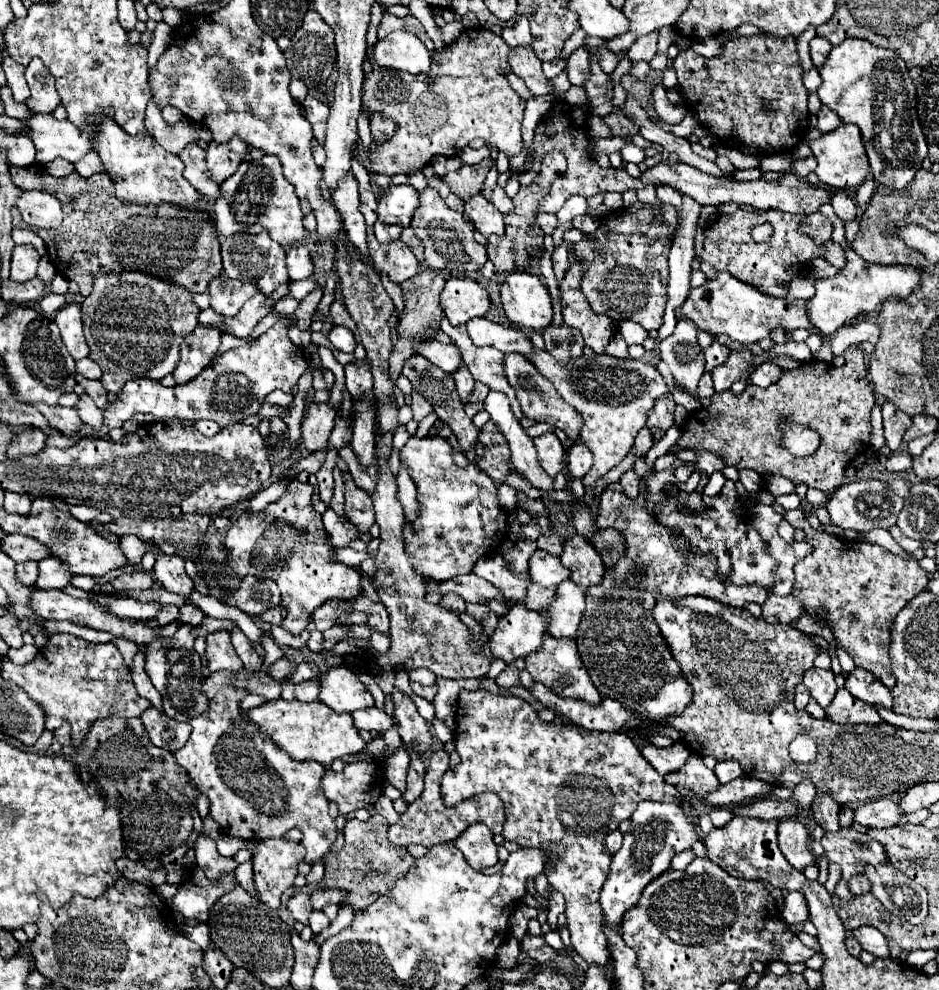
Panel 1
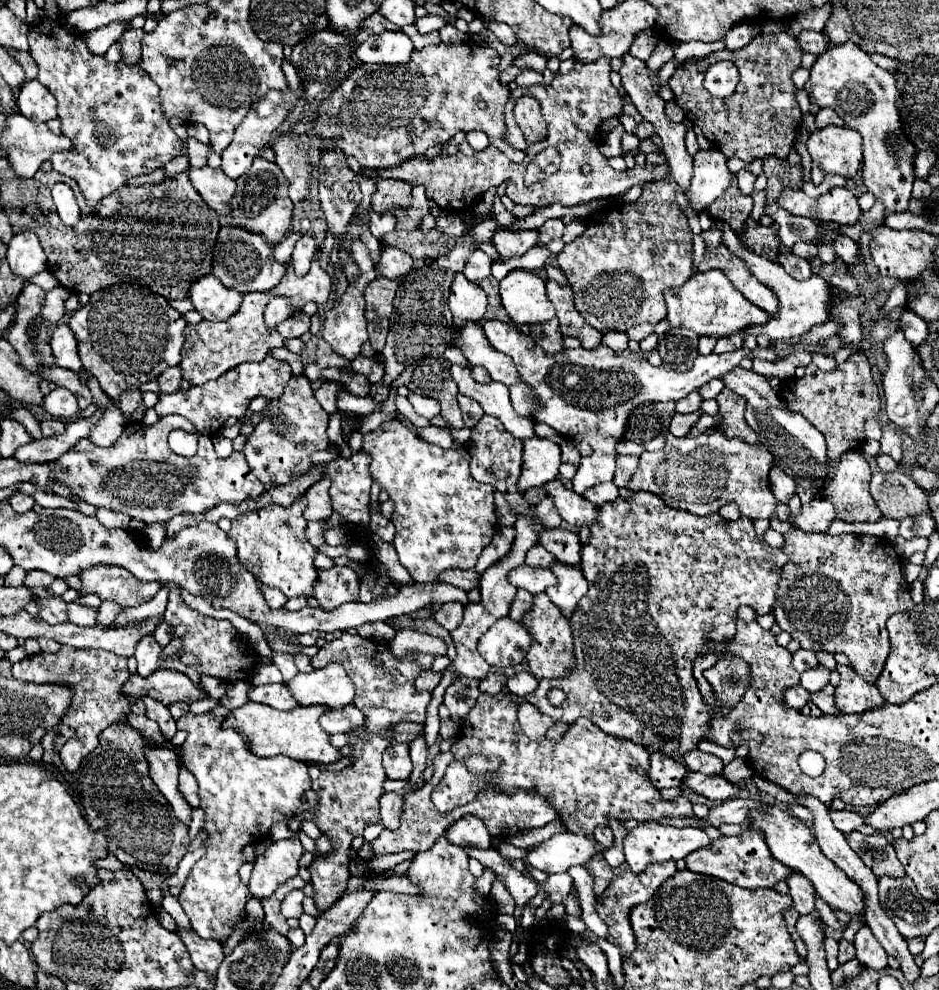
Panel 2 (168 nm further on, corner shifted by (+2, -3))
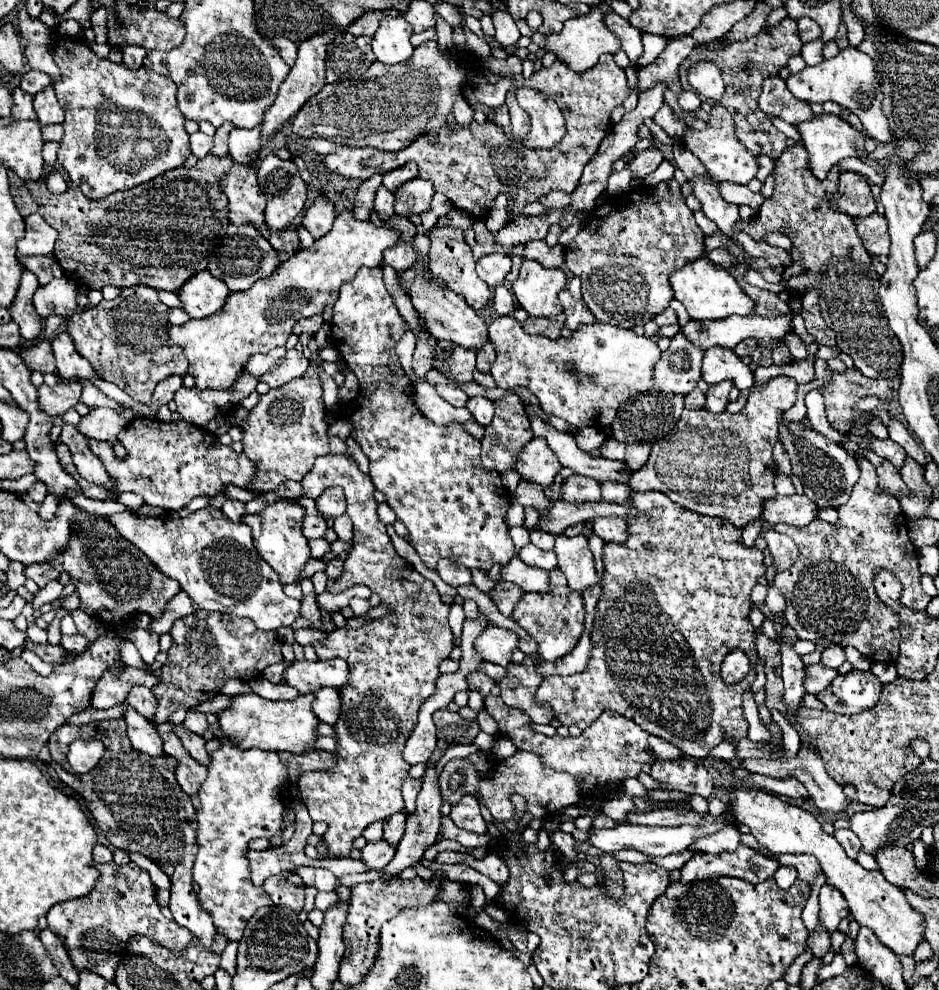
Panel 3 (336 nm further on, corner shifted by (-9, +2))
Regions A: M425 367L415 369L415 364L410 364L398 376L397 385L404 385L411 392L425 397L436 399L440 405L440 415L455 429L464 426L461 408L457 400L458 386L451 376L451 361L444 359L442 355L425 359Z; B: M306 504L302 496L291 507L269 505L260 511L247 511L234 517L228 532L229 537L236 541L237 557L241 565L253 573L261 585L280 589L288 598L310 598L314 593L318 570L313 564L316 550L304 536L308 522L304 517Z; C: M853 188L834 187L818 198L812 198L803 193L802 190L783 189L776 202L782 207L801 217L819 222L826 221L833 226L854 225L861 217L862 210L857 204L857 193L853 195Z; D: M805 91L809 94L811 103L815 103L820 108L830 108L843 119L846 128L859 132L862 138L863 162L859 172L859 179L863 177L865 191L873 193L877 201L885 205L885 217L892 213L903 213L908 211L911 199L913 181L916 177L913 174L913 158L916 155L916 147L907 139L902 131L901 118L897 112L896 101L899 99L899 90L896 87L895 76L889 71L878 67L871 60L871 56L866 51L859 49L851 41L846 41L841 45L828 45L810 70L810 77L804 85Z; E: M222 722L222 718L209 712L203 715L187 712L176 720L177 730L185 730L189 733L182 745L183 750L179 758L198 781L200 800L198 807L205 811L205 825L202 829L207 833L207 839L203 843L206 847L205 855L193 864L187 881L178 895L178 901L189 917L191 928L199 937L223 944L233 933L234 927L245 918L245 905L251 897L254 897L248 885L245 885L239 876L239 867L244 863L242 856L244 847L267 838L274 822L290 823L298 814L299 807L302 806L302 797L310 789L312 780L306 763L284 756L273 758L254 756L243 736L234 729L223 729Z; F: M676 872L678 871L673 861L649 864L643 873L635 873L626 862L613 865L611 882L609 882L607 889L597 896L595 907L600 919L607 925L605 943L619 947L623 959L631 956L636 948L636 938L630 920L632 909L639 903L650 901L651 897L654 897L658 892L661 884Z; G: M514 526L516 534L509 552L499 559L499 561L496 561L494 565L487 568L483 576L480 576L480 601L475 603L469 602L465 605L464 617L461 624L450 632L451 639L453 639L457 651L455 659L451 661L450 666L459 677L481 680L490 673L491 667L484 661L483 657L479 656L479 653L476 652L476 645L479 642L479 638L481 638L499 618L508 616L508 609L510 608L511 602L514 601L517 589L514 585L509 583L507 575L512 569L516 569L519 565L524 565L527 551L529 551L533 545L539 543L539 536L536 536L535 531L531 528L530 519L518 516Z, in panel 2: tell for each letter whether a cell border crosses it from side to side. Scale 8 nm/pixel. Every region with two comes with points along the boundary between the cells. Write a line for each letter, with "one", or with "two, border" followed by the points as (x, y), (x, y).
A: one
B: one
C: one
D: one
E: one
F: one
G: one

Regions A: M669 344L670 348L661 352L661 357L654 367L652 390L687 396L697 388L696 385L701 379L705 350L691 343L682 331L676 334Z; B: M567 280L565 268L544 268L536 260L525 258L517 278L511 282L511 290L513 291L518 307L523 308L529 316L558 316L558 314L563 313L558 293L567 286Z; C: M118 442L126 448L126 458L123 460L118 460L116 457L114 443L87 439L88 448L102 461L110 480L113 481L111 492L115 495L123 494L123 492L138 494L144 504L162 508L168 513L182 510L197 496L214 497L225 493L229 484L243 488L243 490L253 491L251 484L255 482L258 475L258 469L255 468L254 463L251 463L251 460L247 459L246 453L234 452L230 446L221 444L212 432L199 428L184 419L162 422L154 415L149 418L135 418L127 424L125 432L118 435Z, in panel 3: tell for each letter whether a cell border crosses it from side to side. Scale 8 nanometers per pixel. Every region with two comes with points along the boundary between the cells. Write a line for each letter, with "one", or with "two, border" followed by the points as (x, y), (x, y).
A: one
B: one
C: one

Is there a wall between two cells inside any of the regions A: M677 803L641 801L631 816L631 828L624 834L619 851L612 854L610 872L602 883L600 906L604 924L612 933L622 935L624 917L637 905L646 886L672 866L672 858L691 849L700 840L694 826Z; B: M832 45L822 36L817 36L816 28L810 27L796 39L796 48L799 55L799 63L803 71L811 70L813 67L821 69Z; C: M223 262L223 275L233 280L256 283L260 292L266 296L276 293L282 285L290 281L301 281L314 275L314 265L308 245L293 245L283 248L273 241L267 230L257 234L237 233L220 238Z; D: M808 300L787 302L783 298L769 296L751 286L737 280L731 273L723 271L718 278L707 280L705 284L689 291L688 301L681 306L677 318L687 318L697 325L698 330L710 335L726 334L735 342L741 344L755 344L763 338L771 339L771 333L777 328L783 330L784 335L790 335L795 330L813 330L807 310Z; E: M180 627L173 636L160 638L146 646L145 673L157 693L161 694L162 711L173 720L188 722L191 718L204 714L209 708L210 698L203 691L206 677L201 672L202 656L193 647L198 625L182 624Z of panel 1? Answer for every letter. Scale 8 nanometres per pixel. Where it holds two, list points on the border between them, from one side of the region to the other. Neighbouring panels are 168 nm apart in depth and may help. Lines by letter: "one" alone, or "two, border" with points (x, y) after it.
A: one
B: two, border (816, 35), (809, 42), (810, 59), (814, 66)
C: two, border (286, 249), (285, 266), (290, 280)
D: one
E: one

